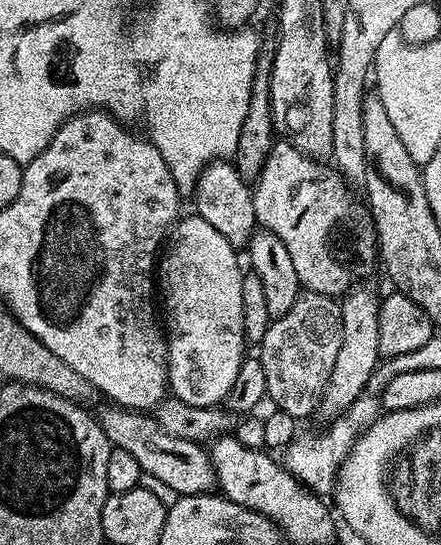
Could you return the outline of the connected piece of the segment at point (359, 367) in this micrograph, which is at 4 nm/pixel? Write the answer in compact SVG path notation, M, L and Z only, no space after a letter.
M353 287L340 301L342 311L342 347L338 350L338 359L334 362L334 371L330 371L328 386L320 400L319 412L331 419L339 413L345 413L368 388L368 380L374 375L376 366L380 364L380 348L378 347L378 315L381 298L376 297L372 289Z

